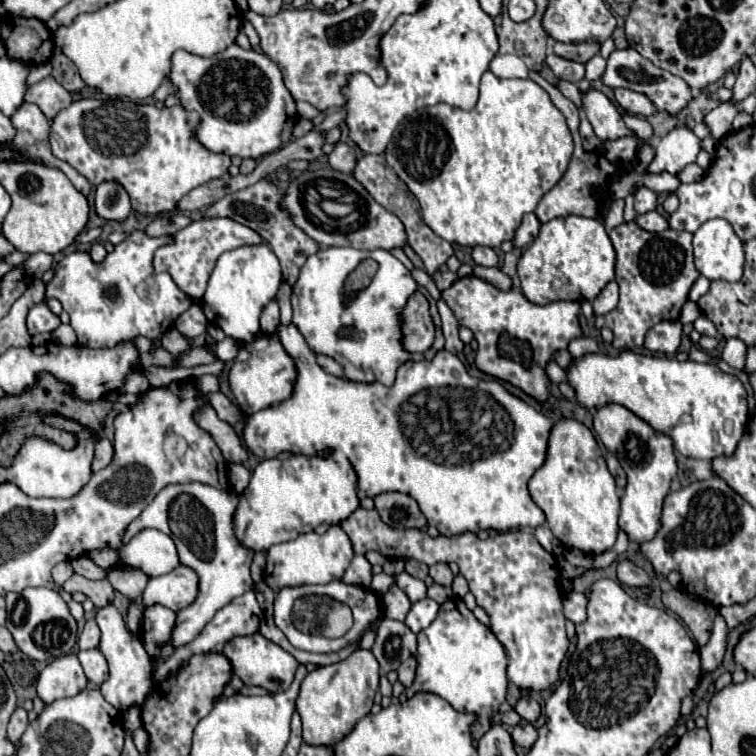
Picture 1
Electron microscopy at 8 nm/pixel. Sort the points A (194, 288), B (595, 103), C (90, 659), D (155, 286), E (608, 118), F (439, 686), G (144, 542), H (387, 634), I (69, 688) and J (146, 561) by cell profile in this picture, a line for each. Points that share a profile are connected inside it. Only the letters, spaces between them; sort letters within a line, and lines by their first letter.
A
B E
C
D
F
G J
H
I

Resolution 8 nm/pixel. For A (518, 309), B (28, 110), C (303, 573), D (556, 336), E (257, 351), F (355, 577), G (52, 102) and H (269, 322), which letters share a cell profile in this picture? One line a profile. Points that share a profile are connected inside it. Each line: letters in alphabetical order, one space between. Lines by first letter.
A D
B
C
E
F
G
H

